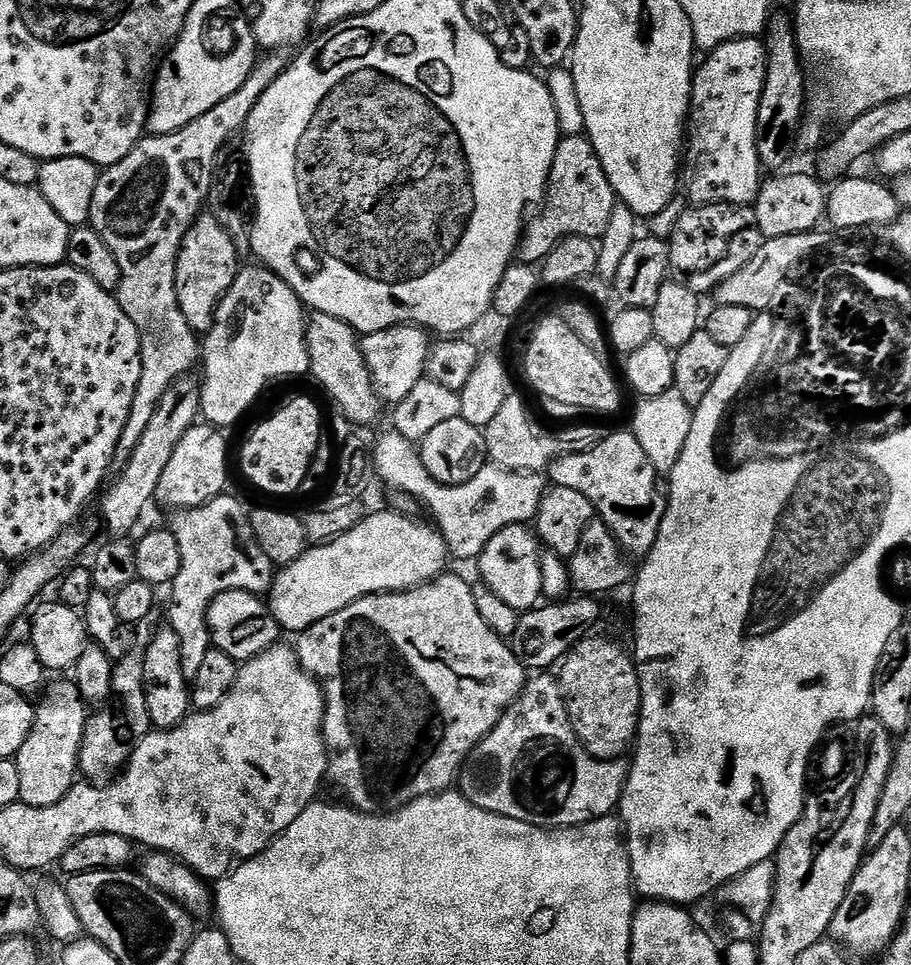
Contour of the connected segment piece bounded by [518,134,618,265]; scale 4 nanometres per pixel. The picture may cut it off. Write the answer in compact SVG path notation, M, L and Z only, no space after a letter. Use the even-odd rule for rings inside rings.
M565 135L556 147L548 191L539 209L541 212L527 221L520 237L519 263L539 265L550 250L558 246L558 242L571 236L599 241L606 234L606 226L610 226L610 214L614 214L614 206L618 202L616 192L610 186L610 178L606 178L606 170L602 170L602 162L587 135L579 135Z

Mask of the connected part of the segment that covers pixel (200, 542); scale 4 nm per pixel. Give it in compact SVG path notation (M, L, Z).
M229 494L215 496L209 504L180 510L170 525L181 552L181 569L170 585L172 601L166 607L167 623L178 634L180 673L191 682L212 647L208 633L208 605L224 592L264 594L272 587L274 566L252 537L249 513Z

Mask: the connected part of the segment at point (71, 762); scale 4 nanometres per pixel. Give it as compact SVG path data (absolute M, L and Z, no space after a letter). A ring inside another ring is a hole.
M68 678L57 679L60 680L57 684L49 683L43 689L35 705L34 726L26 742L22 742L22 750L18 750L14 757L18 766L20 803L26 806L54 806L62 802L62 798L66 798L66 794L78 780L78 754L90 712L75 683L71 679L64 679Z

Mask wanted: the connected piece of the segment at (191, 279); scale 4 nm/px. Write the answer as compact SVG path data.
M201 214L191 230L182 238L182 246L176 263L176 289L178 290L178 306L182 306L182 318L186 318L186 322L191 326L193 332L207 334L212 329L216 308L230 290L237 272L242 267L240 260L242 260L241 253L236 251L236 244L232 241L232 237L218 222L218 218L211 214Z

